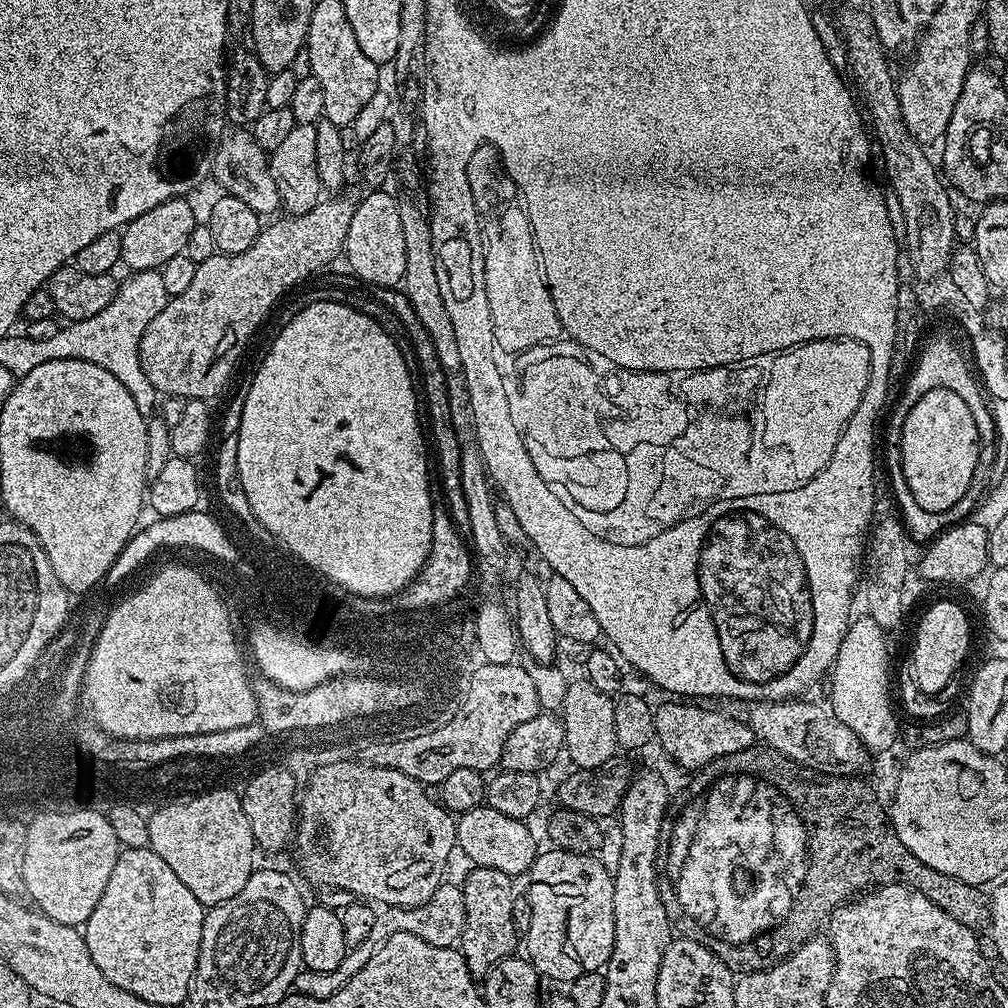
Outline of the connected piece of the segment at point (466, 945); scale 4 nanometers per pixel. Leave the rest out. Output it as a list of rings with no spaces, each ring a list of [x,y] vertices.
[[[473,867],[471,871],[472,873],[462,880],[466,922],[458,947],[463,952],[473,977],[480,978],[488,973],[499,960],[505,960],[507,956],[517,951],[518,933],[514,930],[514,922],[510,918],[514,880],[501,870]]]

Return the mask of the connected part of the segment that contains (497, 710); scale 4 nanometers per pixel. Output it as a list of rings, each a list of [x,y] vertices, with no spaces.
[[[481,663],[474,670],[474,678],[466,682],[471,695],[457,721],[418,738],[381,744],[373,742],[363,749],[363,759],[370,764],[398,770],[425,786],[439,786],[450,774],[454,774],[454,770],[469,768],[484,774],[487,768],[495,769],[504,753],[506,738],[510,738],[522,722],[530,722],[530,718],[542,711],[538,690],[534,690],[534,681],[527,667],[518,663]]]

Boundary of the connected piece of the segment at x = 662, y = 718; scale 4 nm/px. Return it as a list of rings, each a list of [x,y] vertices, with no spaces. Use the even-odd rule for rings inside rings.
[[[669,702],[659,705],[654,712],[656,717],[655,739],[658,741],[658,744],[660,740],[661,746],[664,747],[665,754],[668,755],[670,759],[677,760],[684,768],[701,770],[712,764],[716,759],[730,758],[738,750],[753,747],[754,737],[751,726],[744,720],[734,718],[731,711],[724,710],[724,712],[719,712],[716,708],[719,707],[705,706],[700,702]]]

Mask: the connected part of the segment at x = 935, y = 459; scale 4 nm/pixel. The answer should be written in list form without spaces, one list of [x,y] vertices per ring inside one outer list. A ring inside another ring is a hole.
[[[938,388],[929,390],[918,399],[913,407],[904,415],[900,448],[902,454],[902,474],[906,474],[906,486],[910,486],[910,494],[914,494],[914,502],[927,512],[945,512],[966,494],[966,486],[970,486],[970,478],[978,463],[982,447],[982,437],[974,414],[954,390]]]

